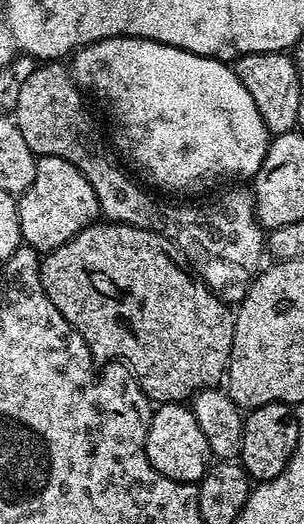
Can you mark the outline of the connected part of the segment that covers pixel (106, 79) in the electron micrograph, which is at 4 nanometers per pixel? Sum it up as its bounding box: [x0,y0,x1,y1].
[69,36,273,192]

